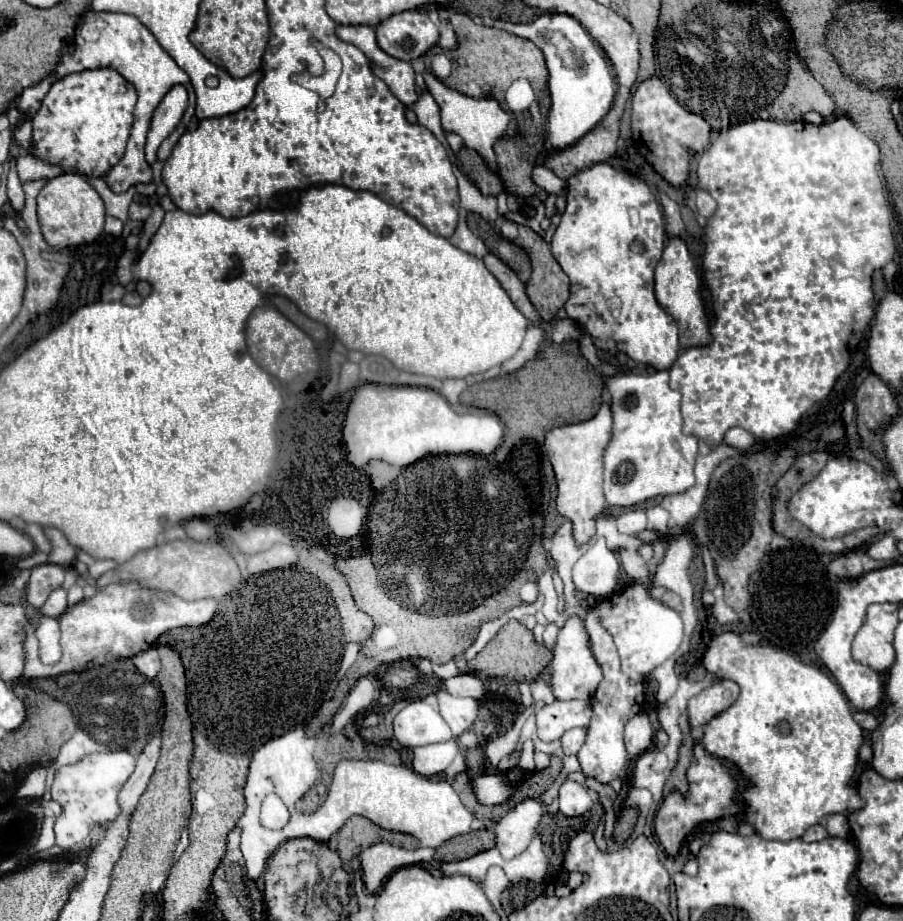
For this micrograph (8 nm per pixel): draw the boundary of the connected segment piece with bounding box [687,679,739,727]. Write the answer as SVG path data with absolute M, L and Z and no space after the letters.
M717 681L711 687L703 689L699 695L691 697L687 703L687 715L691 727L705 725L715 715L725 711L739 695L739 685L735 681Z

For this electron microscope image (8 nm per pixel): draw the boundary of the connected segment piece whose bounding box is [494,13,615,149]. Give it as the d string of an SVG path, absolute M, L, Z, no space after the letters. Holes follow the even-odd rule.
M545 13L533 23L509 23L495 21L496 28L513 33L517 37L529 39L535 43L547 63L549 79L547 89L551 93L551 109L547 117L547 140L555 149L565 149L577 143L585 133L589 133L611 109L615 95L615 79L611 75L609 63L601 51L601 47L593 41L593 37L583 29L583 25L571 15ZM571 57L571 65L563 59Z

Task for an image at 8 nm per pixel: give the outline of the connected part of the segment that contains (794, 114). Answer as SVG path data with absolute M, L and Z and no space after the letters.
M791 53L787 55L787 83L783 83L783 91L775 95L775 103L765 105L765 119L777 121L799 121L807 111L817 111L821 117L833 115L833 99L801 59Z

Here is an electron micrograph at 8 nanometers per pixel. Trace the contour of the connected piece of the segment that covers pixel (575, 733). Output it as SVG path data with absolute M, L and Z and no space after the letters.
M571 729L567 731L563 737L561 737L561 747L563 747L563 753L565 755L577 755L581 745L585 743L585 733L587 729Z

